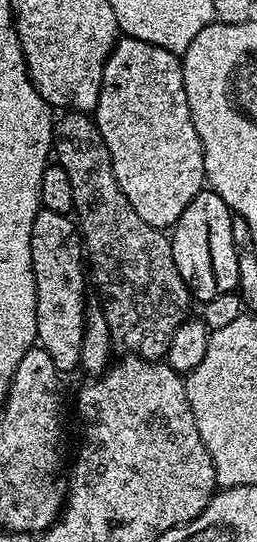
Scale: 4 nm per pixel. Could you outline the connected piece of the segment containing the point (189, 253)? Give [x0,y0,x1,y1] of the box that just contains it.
[170,187,238,303]

